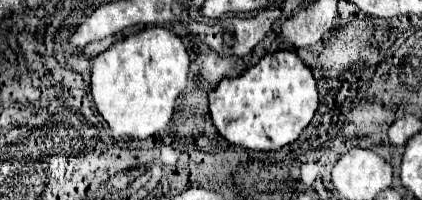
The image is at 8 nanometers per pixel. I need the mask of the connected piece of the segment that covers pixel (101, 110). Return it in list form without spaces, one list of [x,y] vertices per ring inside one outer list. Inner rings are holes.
[[[144,28],[120,42],[114,42],[108,50],[92,58],[90,94],[98,114],[108,124],[114,140],[144,140],[164,130],[172,118],[176,98],[184,92],[188,82],[188,52],[182,40],[166,28]]]

